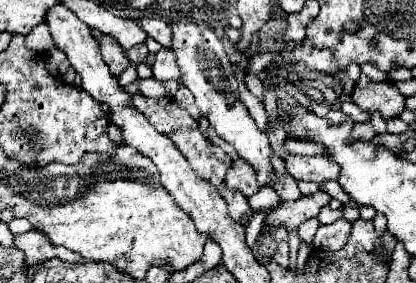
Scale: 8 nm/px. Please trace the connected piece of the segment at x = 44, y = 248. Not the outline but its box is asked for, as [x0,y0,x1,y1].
[16,230,82,266]

